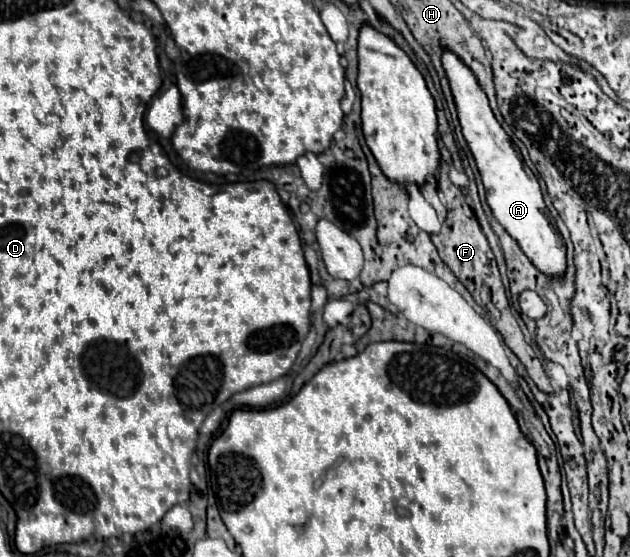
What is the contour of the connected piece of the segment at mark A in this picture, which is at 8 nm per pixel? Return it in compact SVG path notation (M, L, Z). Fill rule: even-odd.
M445 52L441 60L451 84L463 136L479 168L481 182L485 186L487 204L493 216L507 230L507 234L521 246L523 254L531 260L531 264L535 264L535 268L539 268L539 272L551 276L551 280L561 280L567 268L567 250L555 220L549 216L535 174L523 162L519 148L511 142L511 138L505 134L501 124L493 116L487 94L481 90L471 70L451 52Z

